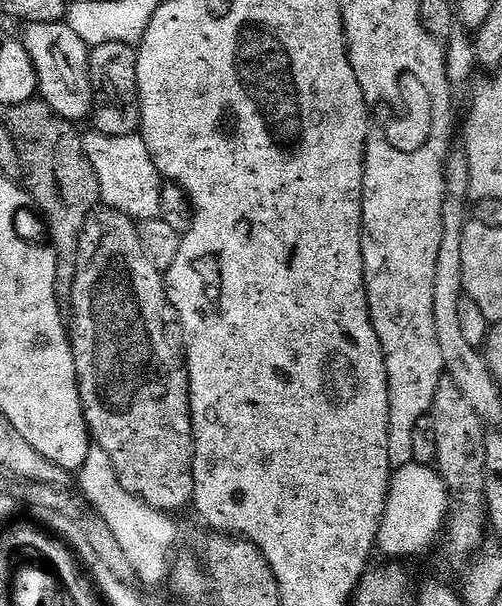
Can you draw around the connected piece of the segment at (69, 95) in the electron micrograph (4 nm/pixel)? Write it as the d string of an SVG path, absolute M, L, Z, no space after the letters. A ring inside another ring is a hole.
M63 21L57 23L30 23L21 34L23 47L35 68L39 80L38 96L51 108L51 112L72 123L86 122L91 115L95 96L89 75L89 47Z

